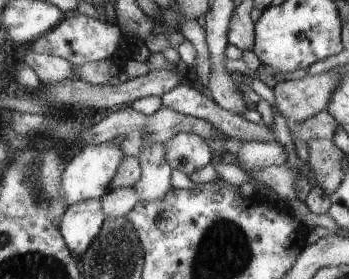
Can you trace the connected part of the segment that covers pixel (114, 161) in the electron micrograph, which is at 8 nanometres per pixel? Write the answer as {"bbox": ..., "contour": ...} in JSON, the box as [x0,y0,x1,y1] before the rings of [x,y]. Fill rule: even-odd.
{"bbox":[61,140,125,208],"contour":[[[109,140],[105,144],[87,144],[81,146],[75,154],[72,154],[61,174],[61,196],[63,204],[69,208],[71,204],[77,204],[81,200],[93,200],[101,198],[110,189],[111,180],[117,172],[117,168],[125,156],[121,143],[114,143]]]}

